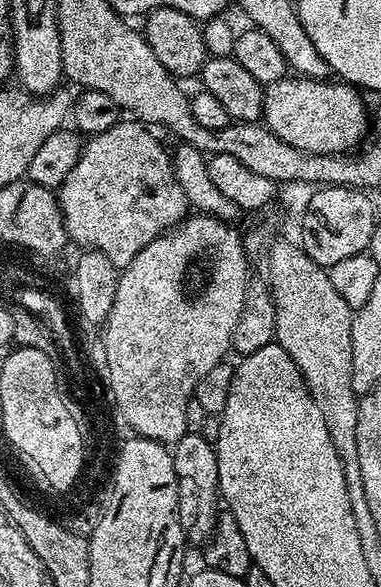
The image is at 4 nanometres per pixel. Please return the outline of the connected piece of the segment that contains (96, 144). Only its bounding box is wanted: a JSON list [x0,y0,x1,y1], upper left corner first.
[60,119,190,267]

